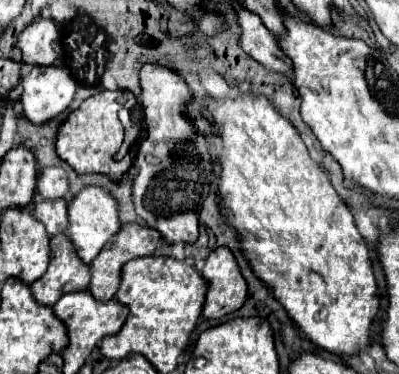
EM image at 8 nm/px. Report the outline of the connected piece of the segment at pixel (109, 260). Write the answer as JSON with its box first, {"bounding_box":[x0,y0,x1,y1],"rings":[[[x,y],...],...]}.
{"bounding_box":[88,222,160,302],"rings":[[[136,222],[132,224],[124,224],[120,226],[118,234],[114,234],[114,238],[110,238],[106,242],[106,246],[100,250],[100,254],[90,262],[90,272],[92,272],[92,278],[90,278],[90,284],[88,284],[88,290],[90,294],[100,300],[100,302],[108,302],[114,298],[116,290],[118,290],[118,282],[120,282],[120,270],[122,266],[132,260],[132,258],[138,258],[138,256],[150,256],[156,246],[160,244],[160,234],[154,232],[152,228],[148,226],[140,226]]]}

